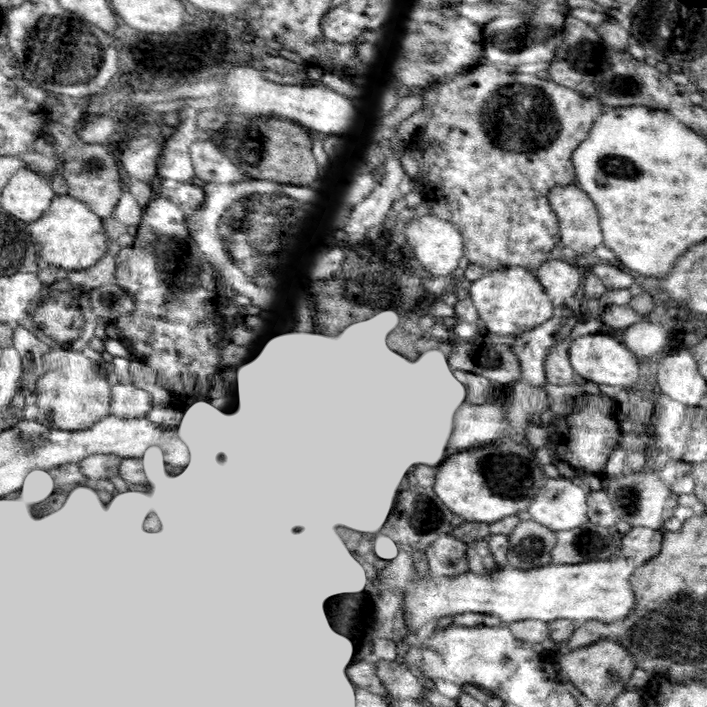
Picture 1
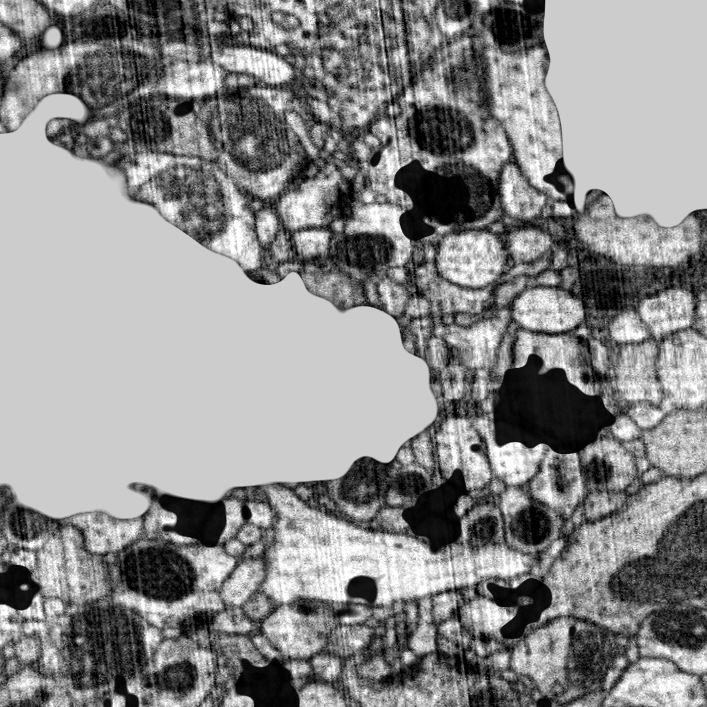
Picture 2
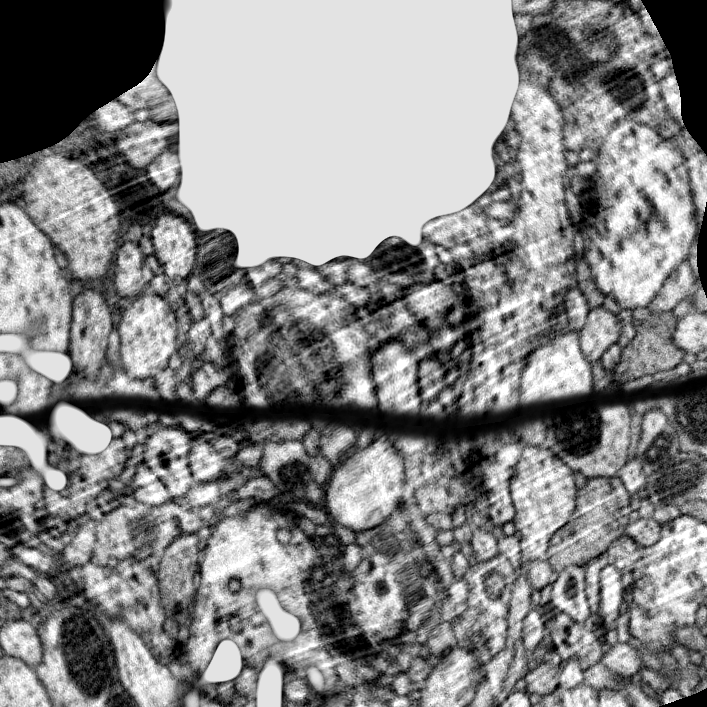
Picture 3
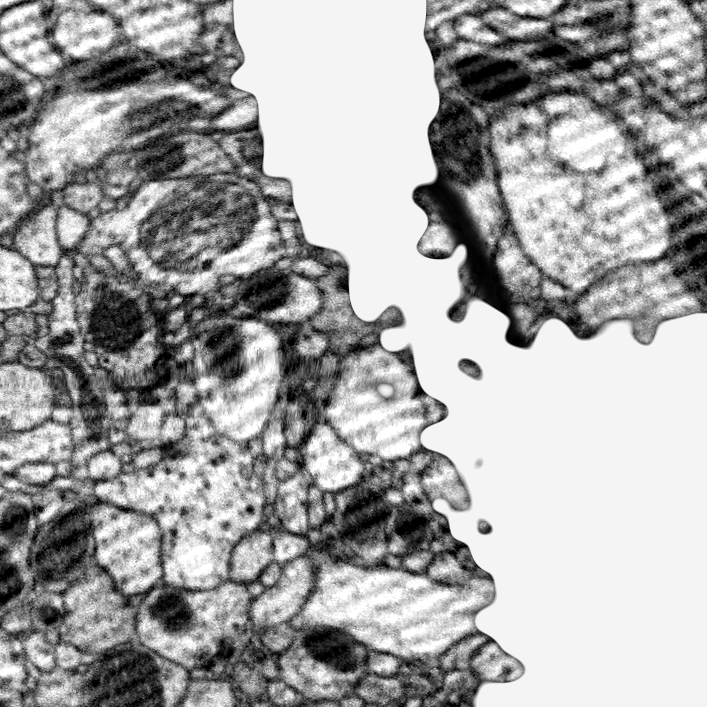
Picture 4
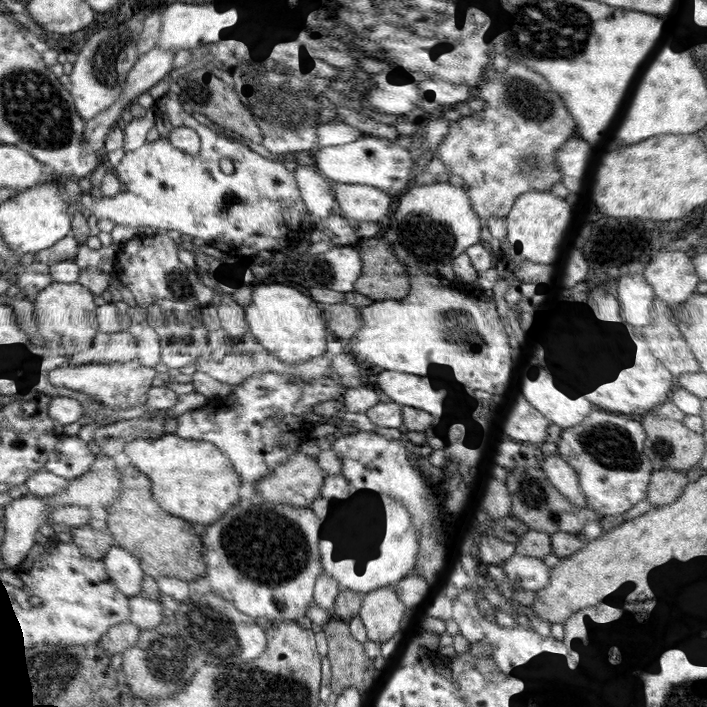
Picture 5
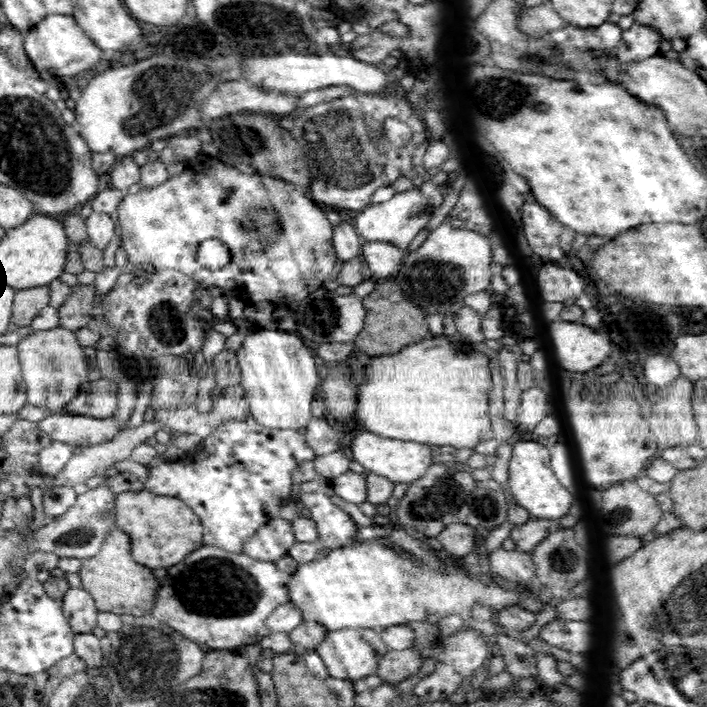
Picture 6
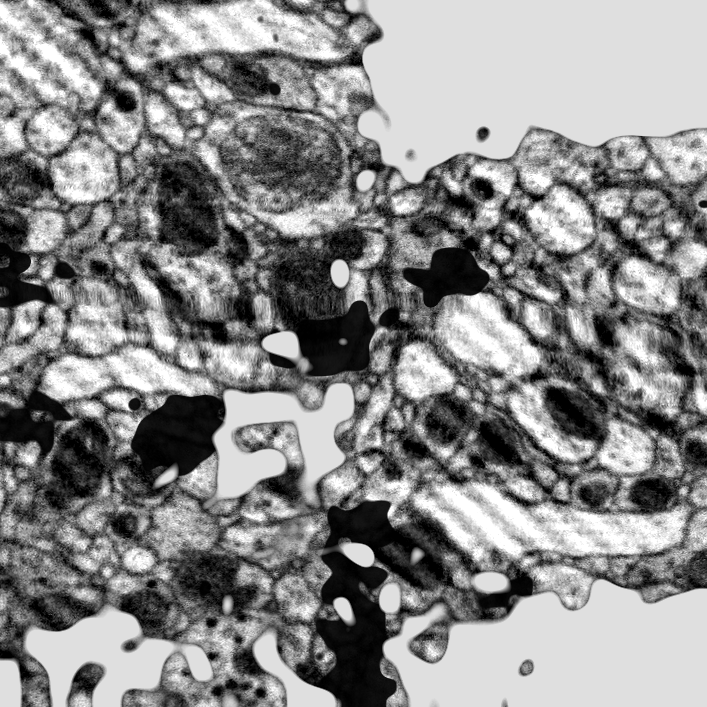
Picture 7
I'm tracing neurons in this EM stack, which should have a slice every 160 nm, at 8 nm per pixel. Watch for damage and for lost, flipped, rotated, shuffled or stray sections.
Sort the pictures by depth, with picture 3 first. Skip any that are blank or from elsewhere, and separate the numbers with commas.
3, 5, 6, 2, 4, 7, 1

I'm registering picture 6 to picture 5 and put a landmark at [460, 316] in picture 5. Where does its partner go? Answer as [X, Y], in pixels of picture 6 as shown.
[447, 371]

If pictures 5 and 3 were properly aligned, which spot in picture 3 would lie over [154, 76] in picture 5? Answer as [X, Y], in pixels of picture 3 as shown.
[182, 675]

